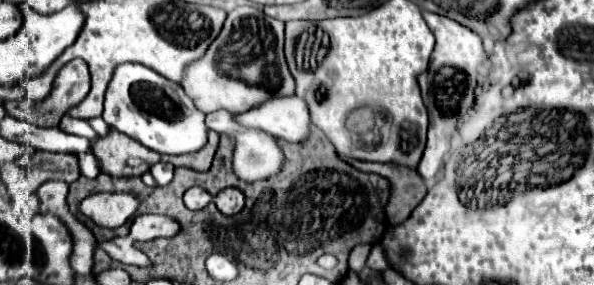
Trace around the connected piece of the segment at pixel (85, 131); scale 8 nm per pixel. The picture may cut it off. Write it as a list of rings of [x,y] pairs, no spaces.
[[[64,115],[60,121],[59,128],[66,133],[79,135],[79,137],[89,137],[89,141],[95,141],[95,131],[85,119],[77,119]]]

